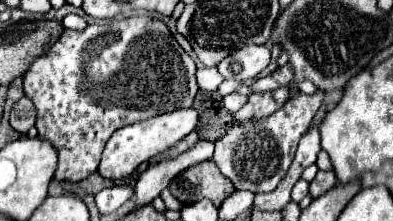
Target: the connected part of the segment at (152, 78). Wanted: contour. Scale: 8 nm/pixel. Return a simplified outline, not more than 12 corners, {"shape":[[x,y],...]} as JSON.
{"shape":[[165,22],[65,30],[23,76],[55,180],[121,126],[191,108]]}

